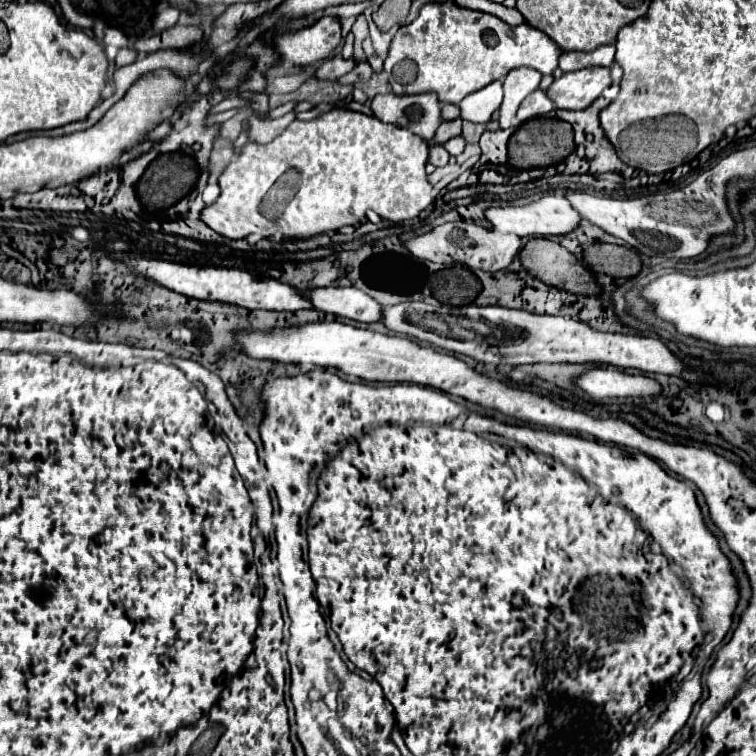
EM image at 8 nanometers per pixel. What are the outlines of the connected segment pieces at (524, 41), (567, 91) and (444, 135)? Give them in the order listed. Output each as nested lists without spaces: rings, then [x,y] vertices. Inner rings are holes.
[[[432,1],[420,9],[412,23],[402,25],[396,31],[384,61],[384,71],[398,95],[434,91],[442,103],[458,105],[468,93],[506,77],[510,69],[522,65],[532,67],[542,75],[552,75],[558,67],[560,53],[560,47],[556,47],[548,35],[528,27],[526,23],[512,27],[494,15],[458,7],[454,1]],[[484,29],[490,29],[498,37],[494,47],[488,47],[482,41]]]
[[[586,67],[580,71],[564,73],[548,87],[548,97],[558,109],[586,109],[596,101],[606,87],[612,85],[608,67]]]
[[[452,119],[452,121],[442,121],[442,125],[436,131],[436,137],[430,141],[430,145],[434,143],[446,143],[448,139],[456,137],[462,133],[462,119]]]

